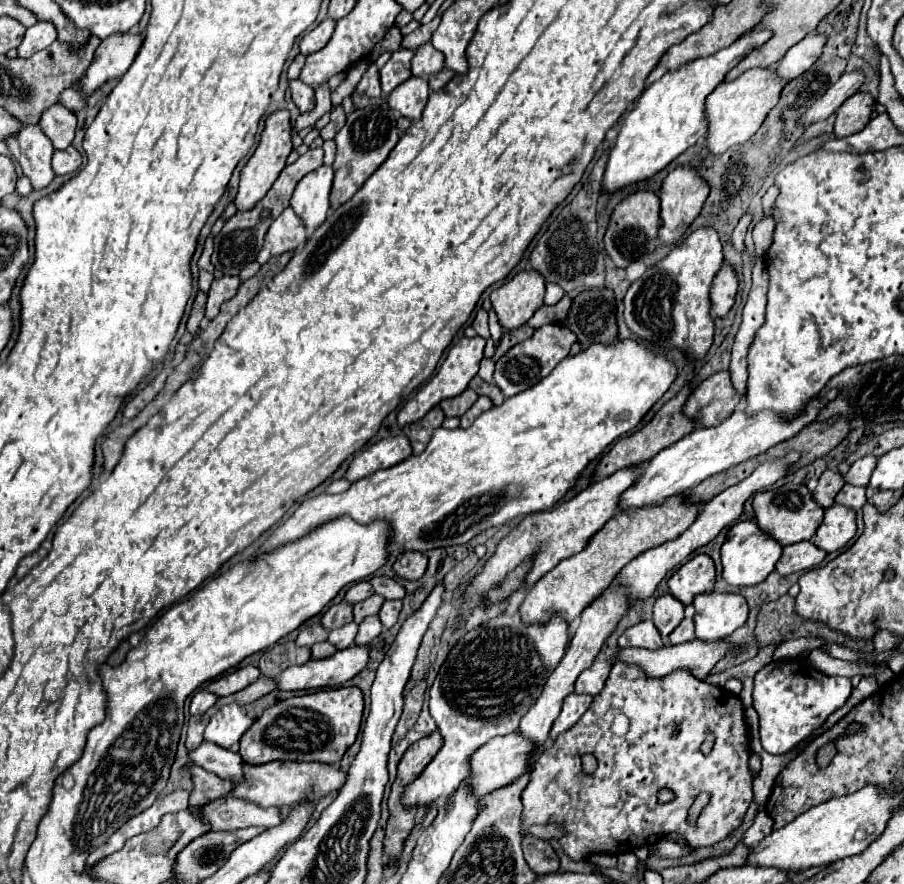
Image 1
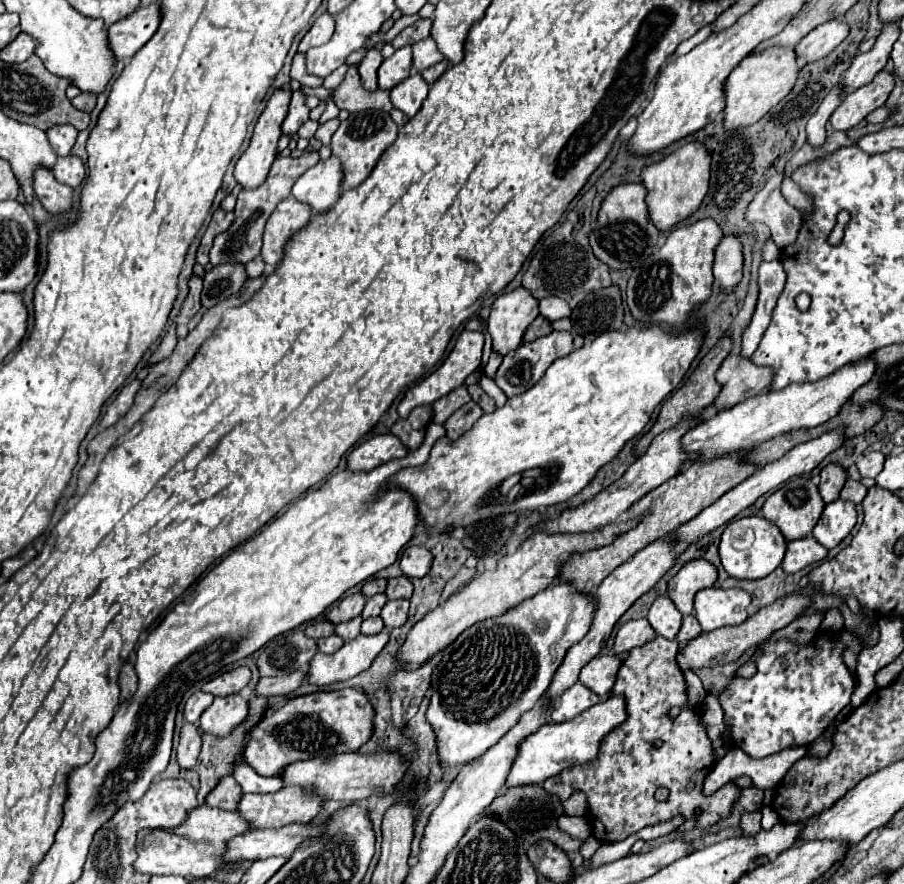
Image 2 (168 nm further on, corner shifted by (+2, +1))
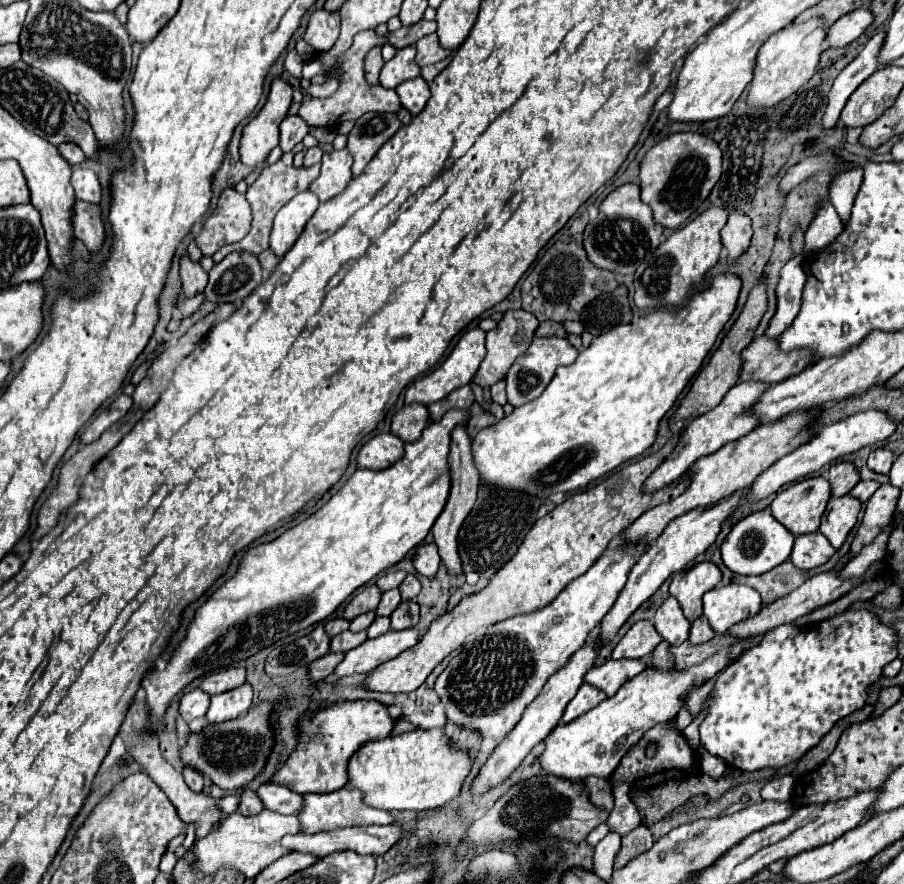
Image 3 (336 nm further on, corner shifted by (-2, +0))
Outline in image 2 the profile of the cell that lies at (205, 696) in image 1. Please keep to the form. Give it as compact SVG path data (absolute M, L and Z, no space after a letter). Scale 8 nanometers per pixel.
M203 691L193 693L193 695L187 699L187 703L185 703L185 721L197 723L199 717L201 717L201 713L203 713L211 703L213 703L213 695L203 693Z

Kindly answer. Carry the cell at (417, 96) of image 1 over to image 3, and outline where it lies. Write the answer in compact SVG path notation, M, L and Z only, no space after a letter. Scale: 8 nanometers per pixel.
M421 76L399 84L399 86L395 88L395 92L399 94L403 108L407 108L407 110L411 112L411 116L417 116L417 114L425 108L427 100L429 100L429 96L431 96L429 86L427 86L427 82L425 82Z

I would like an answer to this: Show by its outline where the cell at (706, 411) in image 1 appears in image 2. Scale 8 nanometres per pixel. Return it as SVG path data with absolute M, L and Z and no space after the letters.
M729 355L717 371L717 383L721 385L721 393L713 405L717 411L731 409L749 397L765 393L769 389L771 379L773 375L769 369L753 367L749 359Z

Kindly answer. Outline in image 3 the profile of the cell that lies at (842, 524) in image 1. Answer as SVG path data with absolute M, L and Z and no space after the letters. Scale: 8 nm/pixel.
M841 496L841 498L831 498L825 510L825 516L821 518L819 532L829 538L833 548L841 548L847 534L857 522L861 510L861 502L853 496Z

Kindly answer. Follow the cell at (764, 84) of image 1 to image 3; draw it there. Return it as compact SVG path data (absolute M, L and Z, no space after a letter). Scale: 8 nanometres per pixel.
M811 18L801 24L789 24L787 28L773 34L759 50L753 82L747 90L747 104L755 108L775 106L787 96L791 96L795 90L799 90L813 76L819 64L825 36L827 36L827 26L819 18L815 20Z

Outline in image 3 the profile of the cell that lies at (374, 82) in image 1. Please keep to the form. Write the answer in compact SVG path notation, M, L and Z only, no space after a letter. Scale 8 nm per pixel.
M373 46L373 50L369 50L367 58L365 58L365 76L369 80L369 84L377 84L379 82L379 72L383 68L383 58L381 58L381 46Z

